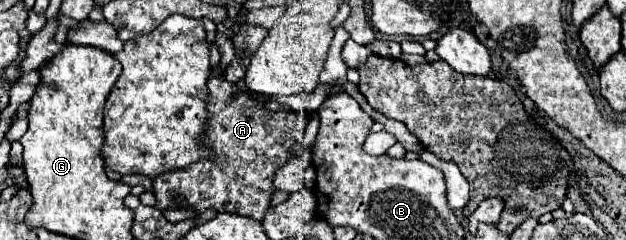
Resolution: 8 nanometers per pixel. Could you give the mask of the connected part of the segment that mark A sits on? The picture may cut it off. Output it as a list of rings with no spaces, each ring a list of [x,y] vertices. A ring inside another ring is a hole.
[[[220,30],[214,44],[222,54],[222,70],[212,72],[208,80],[208,128],[204,142],[216,152],[216,160],[202,160],[186,170],[166,172],[154,178],[152,188],[156,196],[156,208],[168,210],[176,206],[176,198],[182,198],[184,208],[192,208],[196,214],[212,208],[216,212],[244,214],[254,220],[262,220],[270,208],[270,200],[276,192],[274,172],[290,160],[290,152],[306,130],[306,116],[300,112],[270,112],[264,102],[250,98],[244,90],[222,80],[226,64],[236,56],[234,44]]]

